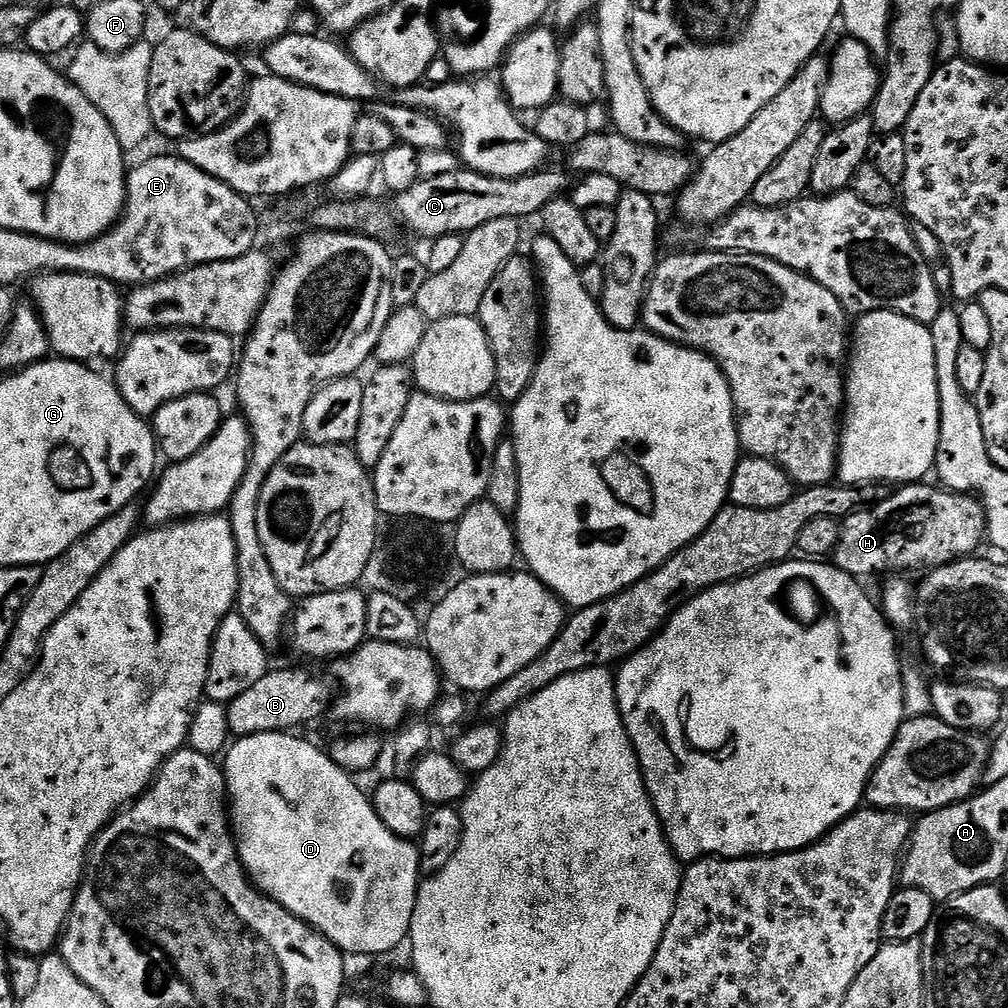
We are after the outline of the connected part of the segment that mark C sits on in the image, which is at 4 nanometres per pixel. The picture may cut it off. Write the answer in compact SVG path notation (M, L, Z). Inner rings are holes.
M459 170L440 172L437 176L422 178L410 190L395 197L394 212L399 223L416 236L425 236L428 242L439 236L458 236L473 232L494 218L523 221L524 216L539 217L551 200L561 199L569 191L569 173L541 170L513 180L484 176L481 172ZM568 175L568 176L567 176ZM400 215L400 216L399 216ZM404 223L404 224L403 224Z

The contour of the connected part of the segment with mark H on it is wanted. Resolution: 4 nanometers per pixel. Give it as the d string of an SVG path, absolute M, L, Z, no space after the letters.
M917 482L897 487L889 500L876 504L873 508L852 511L843 517L840 525L840 537L832 549L831 563L838 570L857 578L864 576L884 576L889 574L908 574L925 564L925 569L941 568L944 564L953 564L955 560L971 557L984 544L988 535L987 515L984 505L975 495L957 495L943 487L931 488L928 482Z

